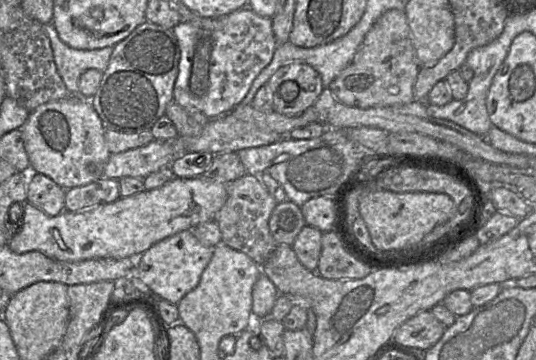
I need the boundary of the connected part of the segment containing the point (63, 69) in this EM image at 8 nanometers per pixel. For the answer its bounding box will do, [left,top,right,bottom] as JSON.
[44,22,114,94]

